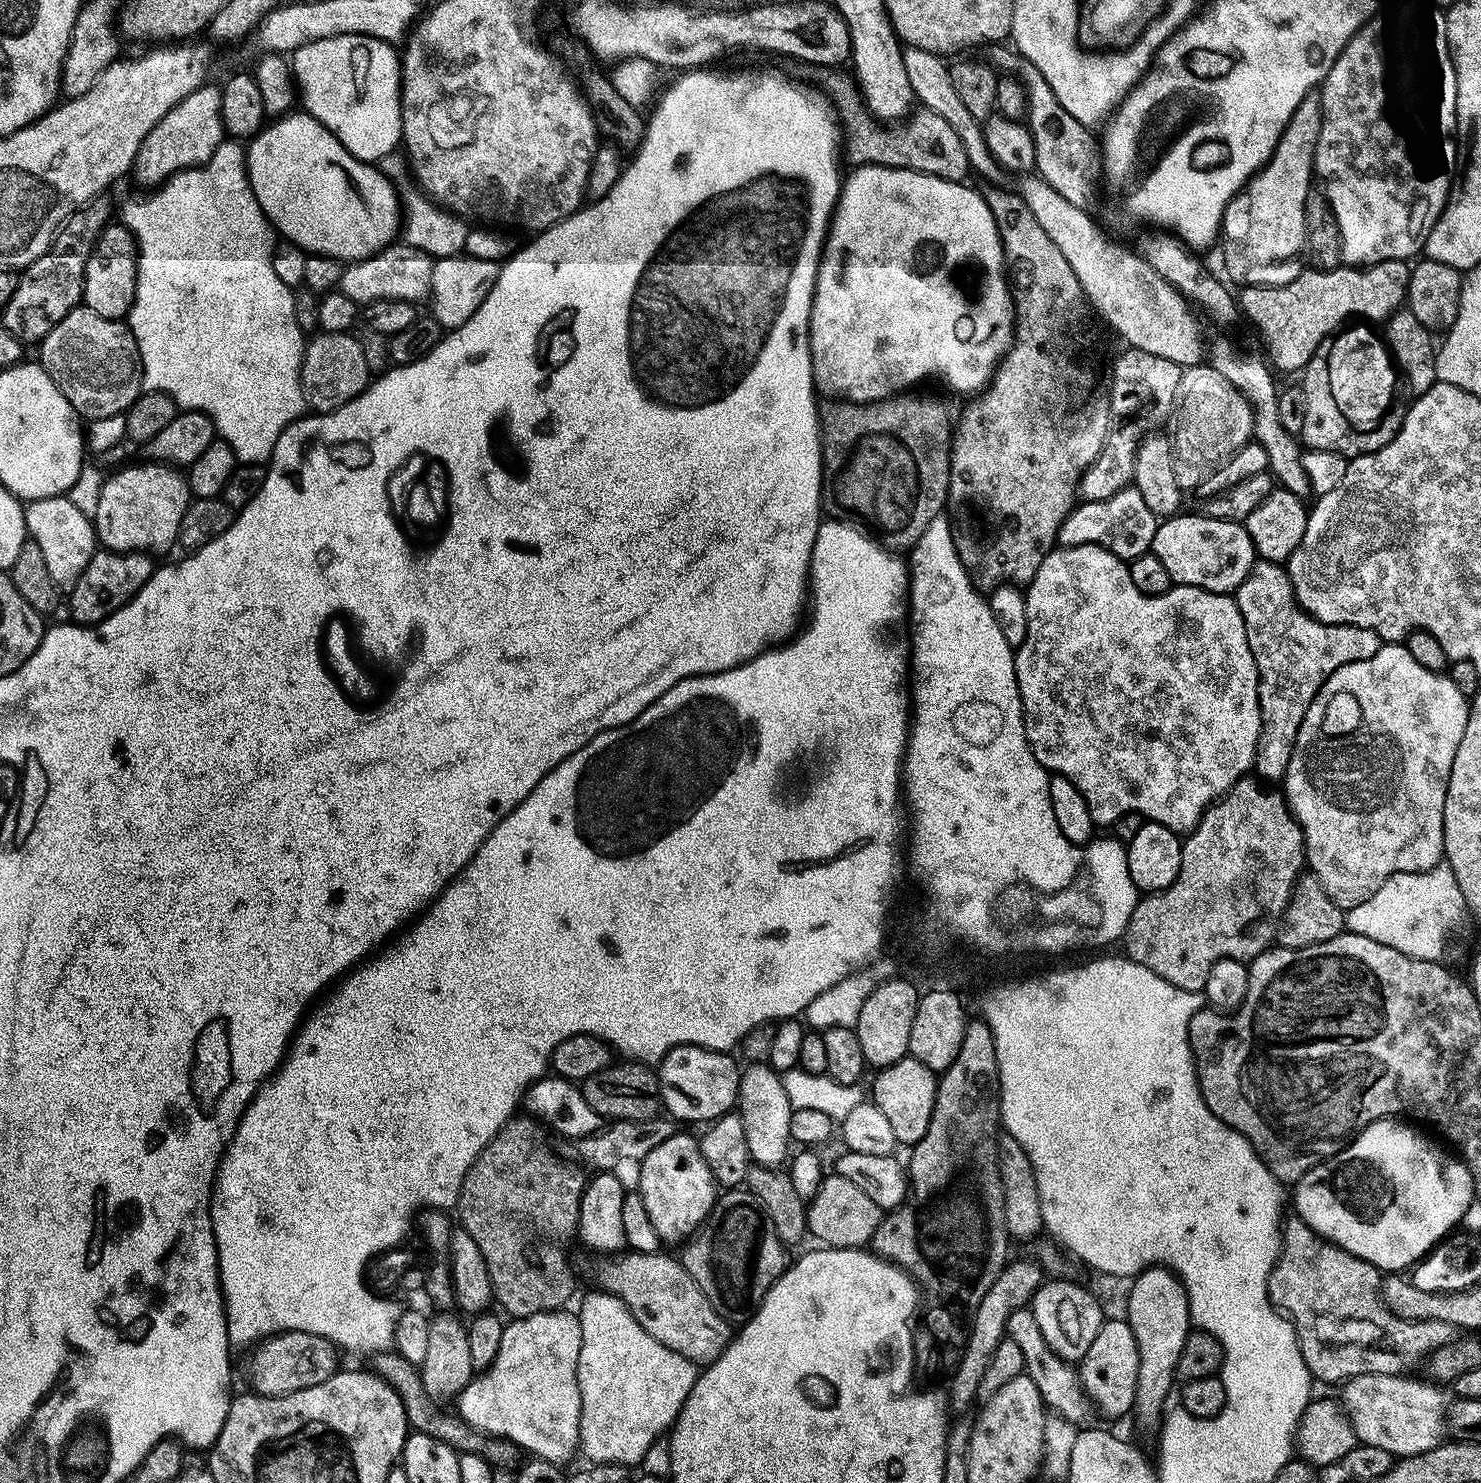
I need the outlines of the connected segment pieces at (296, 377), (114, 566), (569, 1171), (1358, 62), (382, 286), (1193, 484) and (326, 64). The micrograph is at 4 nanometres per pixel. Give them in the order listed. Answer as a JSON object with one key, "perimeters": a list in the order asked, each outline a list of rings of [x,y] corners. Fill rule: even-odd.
{"perimeters":[[[[235,138],[225,139],[224,143],[214,150],[214,154],[199,168],[188,168],[185,172],[176,172],[159,185],[149,196],[140,196],[137,200],[128,200],[124,204],[122,223],[132,231],[136,239],[136,297],[132,309],[128,311],[126,323],[132,329],[138,342],[140,361],[144,367],[143,387],[149,392],[165,392],[174,398],[181,409],[189,412],[204,412],[214,422],[219,439],[225,440],[234,450],[240,464],[263,465],[271,461],[272,451],[282,435],[294,421],[305,415],[304,391],[300,381],[300,367],[304,357],[306,335],[300,329],[300,320],[296,317],[296,300],[293,289],[278,278],[274,271],[272,252],[278,240],[274,235],[272,223],[266,218],[262,206],[258,206],[258,198],[254,198],[254,190],[248,181],[248,165],[246,148]]],[[[98,550],[86,562],[86,570],[78,574],[78,582],[67,593],[68,612],[73,621],[85,626],[101,624],[108,616],[113,616],[122,605],[146,586],[154,571],[153,557],[146,552],[110,552]]],[[[527,1114],[520,1115],[509,1120],[504,1129],[478,1154],[462,1182],[458,1201],[459,1227],[468,1232],[474,1242],[478,1242],[478,1250],[482,1250],[482,1258],[490,1274],[495,1303],[500,1303],[512,1318],[563,1309],[567,1305],[564,1303],[571,1298],[576,1288],[576,1276],[563,1250],[548,1240],[564,1240],[567,1236],[577,1235],[586,1183],[583,1167],[575,1168],[551,1156],[546,1145],[532,1141],[542,1131],[541,1125]],[[536,1236],[544,1241],[536,1244]]],[[[1400,4],[1389,10],[1385,16],[1373,15],[1368,23],[1363,24],[1350,38],[1350,42],[1342,50],[1342,54],[1334,62],[1330,74],[1319,89],[1320,113],[1322,114],[1322,130],[1318,134],[1316,153],[1314,154],[1314,172],[1324,185],[1322,191],[1332,208],[1334,218],[1338,222],[1338,230],[1342,238],[1342,260],[1348,266],[1371,266],[1387,260],[1411,261],[1424,251],[1424,243],[1438,218],[1442,214],[1444,204],[1448,201],[1448,190],[1454,179],[1450,171],[1450,162],[1456,159],[1456,71],[1452,65],[1452,55],[1448,49],[1448,29],[1443,19],[1435,20],[1432,16],[1424,16],[1420,8],[1411,8],[1408,4]]],[[[393,242],[373,256],[353,260],[345,267],[338,291],[346,294],[357,306],[367,306],[379,300],[401,300],[419,305],[432,294],[436,260],[405,242]]],[[[1201,362],[1185,367],[1180,373],[1178,388],[1174,390],[1172,408],[1168,411],[1166,435],[1172,451],[1174,482],[1178,482],[1181,490],[1194,490],[1210,475],[1213,468],[1224,463],[1243,444],[1249,443],[1253,439],[1252,405],[1235,386],[1221,374],[1218,374],[1218,371],[1214,370],[1209,363]]],[[[331,36],[296,49],[290,67],[303,111],[322,122],[354,158],[379,162],[401,147],[402,60],[393,45],[373,36]]]]}

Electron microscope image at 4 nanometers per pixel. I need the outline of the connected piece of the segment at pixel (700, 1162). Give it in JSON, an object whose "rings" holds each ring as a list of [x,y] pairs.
{"rings":[[[684,1130],[655,1146],[641,1160],[638,1191],[646,1205],[646,1214],[650,1214],[650,1222],[654,1222],[654,1230],[658,1230],[658,1238],[665,1245],[679,1245],[687,1240],[710,1214],[718,1199],[718,1185],[702,1156],[700,1141],[695,1135],[687,1136]]]}

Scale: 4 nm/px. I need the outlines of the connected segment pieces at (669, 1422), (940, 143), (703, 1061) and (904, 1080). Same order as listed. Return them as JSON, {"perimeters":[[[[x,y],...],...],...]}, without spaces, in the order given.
{"perimeters":[[[[595,1291],[586,1293],[578,1307],[582,1326],[582,1350],[578,1354],[578,1390],[582,1402],[580,1448],[589,1456],[589,1461],[596,1464],[633,1466],[651,1450],[652,1443],[675,1424],[690,1390],[696,1385],[698,1368],[682,1358],[682,1354],[662,1346],[658,1338],[650,1338],[617,1296]]],[[[840,70],[825,72],[828,73],[821,78],[819,87],[826,93],[838,117],[838,124],[842,129],[842,156],[845,161],[849,160],[849,165],[885,164],[888,168],[909,168],[911,172],[930,174],[943,180],[963,181],[964,175],[969,175],[966,146],[962,146],[962,138],[954,134],[954,126],[950,126],[946,118],[921,107],[899,126],[889,127],[892,128],[889,132],[883,132],[880,129],[883,127],[868,115],[853,77],[843,76]]],[[[683,1044],[677,1048],[671,1048],[664,1055],[664,1059],[658,1065],[660,1077],[660,1103],[663,1111],[677,1122],[683,1120],[704,1120],[711,1122],[719,1116],[727,1116],[737,1107],[740,1095],[741,1065],[736,1065],[735,1055],[727,1052],[715,1052],[702,1046],[690,1046]]],[[[906,1055],[900,1061],[879,1069],[875,1075],[872,1092],[870,1088],[870,1100],[890,1122],[897,1145],[911,1146],[918,1143],[922,1134],[926,1134],[926,1126],[930,1126],[930,1114],[934,1110],[938,1083],[937,1073],[922,1066],[922,1062],[918,1062],[913,1056]]]]}

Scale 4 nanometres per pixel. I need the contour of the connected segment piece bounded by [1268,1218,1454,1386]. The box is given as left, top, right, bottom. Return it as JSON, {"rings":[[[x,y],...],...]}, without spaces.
{"rings":[[[1292,1218],[1282,1228],[1280,1256],[1268,1275],[1268,1296],[1273,1305],[1291,1320],[1296,1328],[1296,1340],[1308,1373],[1317,1381],[1343,1385],[1356,1375],[1408,1374],[1420,1359],[1431,1357],[1433,1351],[1453,1343],[1454,1328],[1442,1321],[1406,1321],[1396,1317],[1381,1299],[1381,1269],[1350,1254],[1345,1248],[1317,1236],[1306,1221]]]}

